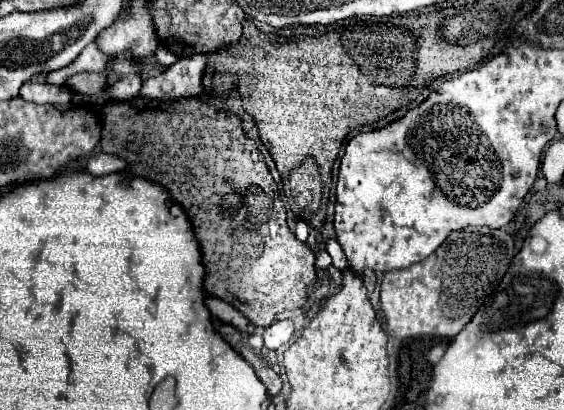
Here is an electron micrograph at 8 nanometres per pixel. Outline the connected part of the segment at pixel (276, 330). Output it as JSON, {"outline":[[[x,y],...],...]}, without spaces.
{"outline":[[[280,320],[280,322],[272,322],[272,326],[268,326],[264,330],[264,346],[266,348],[280,348],[282,344],[286,344],[294,334],[294,324],[292,320]]]}

